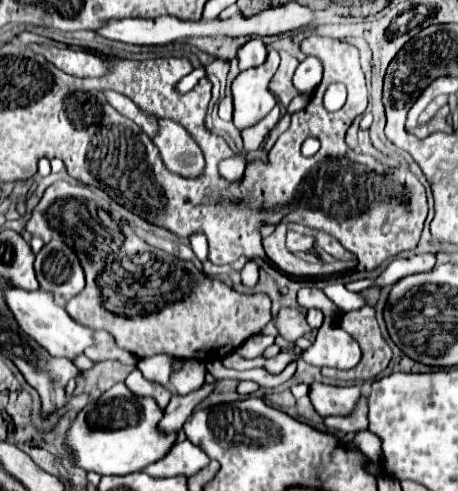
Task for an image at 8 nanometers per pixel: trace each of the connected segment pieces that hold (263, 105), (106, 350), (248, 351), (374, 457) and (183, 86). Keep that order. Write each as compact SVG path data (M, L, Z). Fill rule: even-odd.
M269 49L269 55L263 65L241 71L233 81L233 123L237 129L245 129L259 119L263 119L273 105L277 103L275 95L269 89L271 77L279 67L279 53Z
M99 331L97 333L97 347L89 347L89 351L85 351L85 355L93 361L107 361L107 359L117 359L121 363L127 363L127 365L135 365L137 363L137 357L131 355L129 351L121 349L113 335L107 333L107 331Z
M253 335L253 339L247 339L247 341L237 349L237 353L239 353L241 357L245 357L245 359L261 357L263 351L265 351L269 345L273 345L273 339L275 339L275 337L271 337L271 335Z
M357 431L355 437L353 437L353 441L349 443L349 447L361 451L371 461L381 463L381 441L371 431Z
M199 67L199 69L193 69L189 75L185 75L179 83L177 83L177 93L187 93L187 91L191 91L193 89L193 85L199 81L203 77L203 69Z

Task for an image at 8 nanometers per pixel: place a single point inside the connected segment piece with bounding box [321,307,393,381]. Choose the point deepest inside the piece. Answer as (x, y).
(361, 325)

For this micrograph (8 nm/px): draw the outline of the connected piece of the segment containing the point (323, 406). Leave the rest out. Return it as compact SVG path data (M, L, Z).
M313 383L309 387L309 399L321 417L349 415L355 411L361 399L361 387L359 385L335 387L335 385Z

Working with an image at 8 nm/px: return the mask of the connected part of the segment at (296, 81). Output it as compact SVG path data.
M307 57L307 59L303 59L299 63L299 67L297 67L295 75L293 75L293 85L301 93L311 93L321 83L321 75L323 75L321 61L317 57Z

